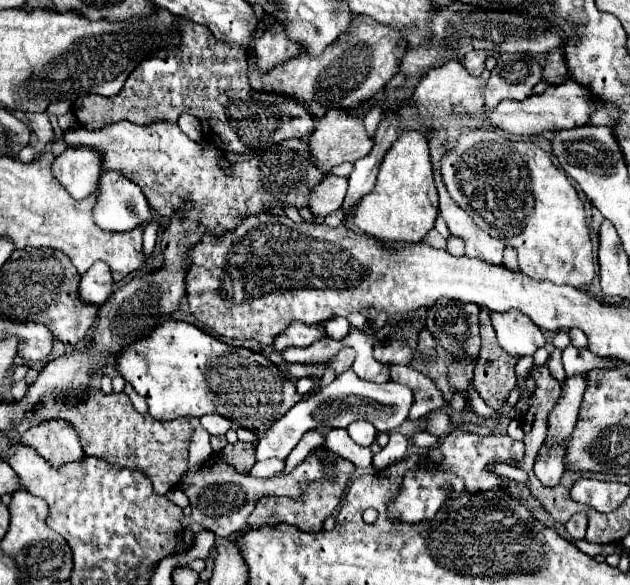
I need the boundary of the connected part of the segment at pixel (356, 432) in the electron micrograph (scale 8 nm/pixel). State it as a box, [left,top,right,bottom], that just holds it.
[347,419,377,447]

